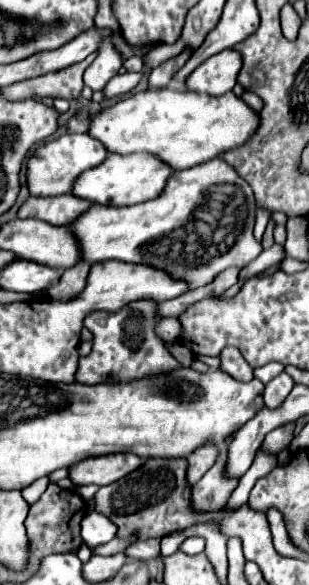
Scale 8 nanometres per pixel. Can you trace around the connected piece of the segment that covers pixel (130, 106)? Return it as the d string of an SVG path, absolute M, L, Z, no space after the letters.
M147 88L89 118L87 134L99 140L111 154L149 152L173 170L193 168L217 158L221 152L241 146L257 128L257 114L233 92L225 96L195 94L189 90Z

